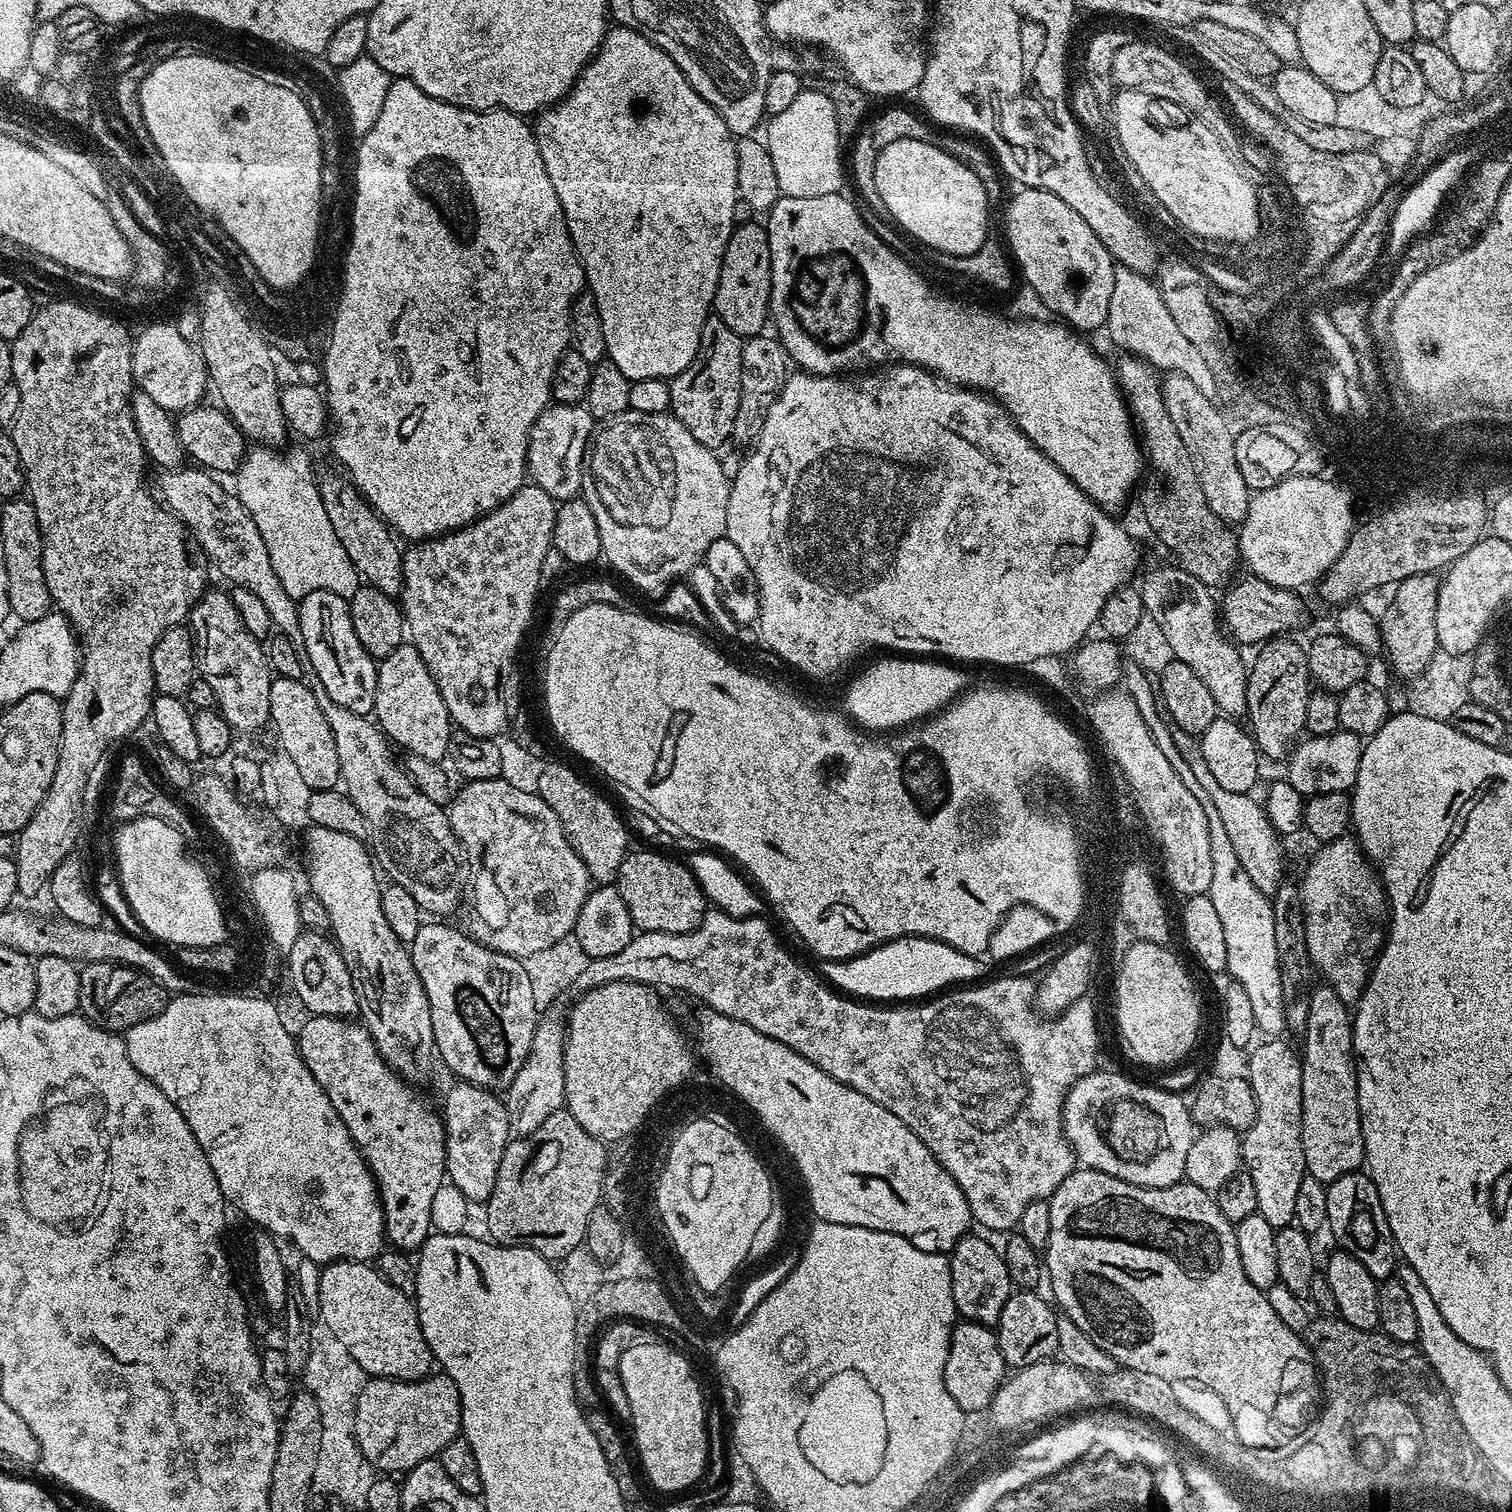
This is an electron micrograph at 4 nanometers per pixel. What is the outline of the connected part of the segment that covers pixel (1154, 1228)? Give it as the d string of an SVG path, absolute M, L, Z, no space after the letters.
M1077 1167L1054 1190L1048 1200L1050 1206L1050 1238L1048 1247L1043 1249L1043 1263L1050 1270L1051 1285L1054 1286L1054 1304L1061 1313L1070 1318L1078 1329L1082 1330L1101 1347L1106 1354L1116 1360L1121 1369L1142 1371L1145 1374L1156 1374L1163 1382L1169 1380L1193 1380L1204 1388L1209 1388L1224 1403L1230 1421L1241 1418L1251 1419L1252 1414L1260 1418L1259 1423L1265 1426L1260 1432L1260 1444L1264 1447L1288 1446L1295 1441L1300 1432L1309 1427L1316 1415L1316 1403L1322 1397L1321 1378L1318 1375L1316 1360L1308 1347L1307 1339L1301 1333L1290 1330L1286 1323L1274 1314L1265 1289L1254 1286L1250 1278L1246 1278L1246 1270L1242 1270L1242 1258L1238 1255L1238 1238L1234 1225L1218 1210L1216 1197L1211 1191L1200 1189L1189 1182L1171 1184L1165 1188L1143 1188L1137 1184L1126 1182L1122 1178L1114 1178L1110 1174L1102 1174L1093 1168Z

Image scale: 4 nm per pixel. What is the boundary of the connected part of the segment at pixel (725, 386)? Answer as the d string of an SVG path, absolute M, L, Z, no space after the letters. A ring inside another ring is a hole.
M715 314L709 315L702 326L702 334L698 342L698 354L694 354L694 362L686 366L676 376L671 377L672 406L671 415L678 417L702 442L702 446L720 450L730 440L737 417L740 391L742 390L742 352L745 341L726 322L722 322Z

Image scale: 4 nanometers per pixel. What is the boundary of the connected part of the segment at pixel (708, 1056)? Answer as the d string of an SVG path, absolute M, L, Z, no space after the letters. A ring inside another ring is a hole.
M707 1006L701 1007L699 1010L701 1012L696 1016L694 1044L699 1055L700 1052L704 1055L703 1063L706 1068L716 1068L716 1072L720 1072L720 1076L724 1076L724 1080L728 1080L728 1084L732 1084L732 1088L736 1088L736 1092L740 1092L740 1096L744 1096L744 1100L752 1101L753 1107L757 1107L761 1116L771 1122L773 1132L776 1132L776 1135L780 1136L785 1144L788 1144L793 1156L799 1160L804 1176L807 1176L812 1192L812 1201L816 1204L816 1212L819 1212L820 1216L837 1221L842 1226L862 1226L866 1230L882 1230L890 1234L898 1234L910 1241L918 1250L941 1254L951 1253L952 1247L963 1236L969 1235L971 1228L968 1227L973 1227L974 1221L970 1206L966 1202L966 1194L962 1194L958 1182L954 1182L954 1178L950 1178L950 1174L940 1165L938 1158L934 1158L934 1154L930 1154L930 1150L924 1145L922 1138L918 1138L918 1134L914 1134L914 1130L910 1130L910 1126L906 1126L906 1122L902 1122L902 1118L894 1118L894 1114L890 1114L890 1110L886 1110L886 1106L878 1106L878 1102L866 1098L866 1094L858 1094L858 1090L854 1090L849 1084L843 1084L830 1078L830 1074L826 1074L826 1070L822 1070L818 1066L814 1066L814 1062L802 1058L802 1054L790 1050L790 1046L754 1030L754 1026L746 1026L746 1022L738 1022Z

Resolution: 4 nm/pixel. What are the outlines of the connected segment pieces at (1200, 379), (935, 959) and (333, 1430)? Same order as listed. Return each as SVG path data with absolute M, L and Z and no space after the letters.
M1117 267L1105 331L1114 345L1124 349L1122 351L1146 360L1159 371L1184 374L1206 398L1215 397L1215 383L1207 363L1186 338L1179 319L1174 318L1168 307L1165 295L1149 277L1130 268Z
M912 936L888 941L849 960L823 960L819 963L818 972L841 993L874 1002L906 1002L983 979L988 970L985 962L981 957L967 955L940 940Z
M323 1322L313 1323L310 1334L310 1356L302 1375L303 1387L312 1393L322 1414L322 1446L318 1450L318 1466L314 1466L312 1479L313 1493L325 1496L340 1508L366 1509L366 1493L370 1485L378 1479L375 1468L369 1466L356 1441L354 1414L358 1406L358 1396L362 1386L367 1384L368 1373L350 1358L346 1346L334 1338L330 1326Z

